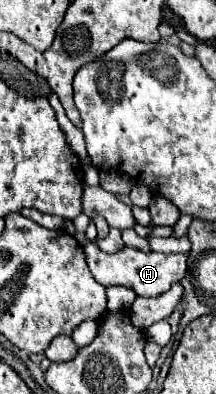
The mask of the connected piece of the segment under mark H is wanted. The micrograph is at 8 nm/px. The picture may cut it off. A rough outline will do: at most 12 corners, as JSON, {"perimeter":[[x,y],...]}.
{"perimeter":[[85,244],[99,284],[155,298],[187,274],[187,254],[105,254]]}

